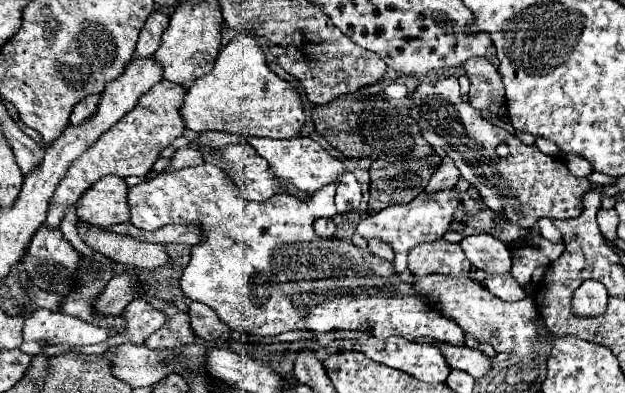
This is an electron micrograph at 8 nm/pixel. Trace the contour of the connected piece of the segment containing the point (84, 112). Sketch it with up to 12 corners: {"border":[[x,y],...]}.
{"border":[[99,94],[73,106],[71,122],[85,122],[95,112]]}

